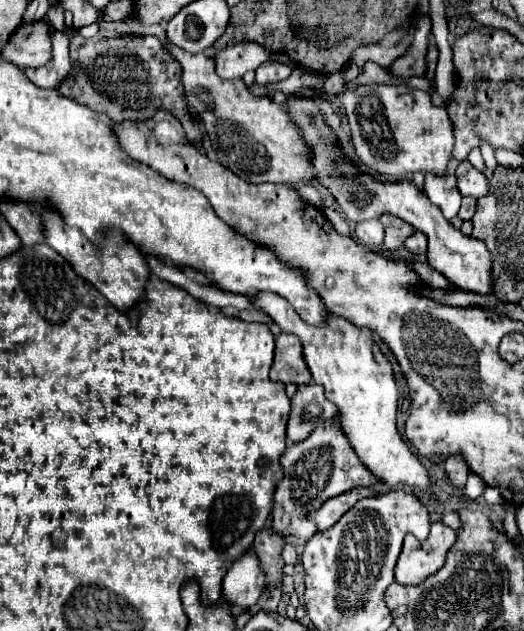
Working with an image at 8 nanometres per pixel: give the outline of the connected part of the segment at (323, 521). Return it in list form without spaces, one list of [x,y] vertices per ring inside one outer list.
[[[354,488],[350,492],[344,492],[340,496],[332,498],[332,500],[326,500],[322,504],[322,508],[312,514],[312,518],[318,524],[318,530],[328,530],[330,526],[334,526],[364,496],[366,490],[370,490],[370,488]]]

